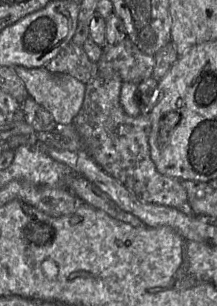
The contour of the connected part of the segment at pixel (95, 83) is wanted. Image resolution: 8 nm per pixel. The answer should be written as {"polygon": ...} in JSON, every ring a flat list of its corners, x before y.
{"polygon":[[72,41,54,58,46,63,45,68,52,73,69,74,86,85,84,100,78,115,73,121,88,155,109,175,119,180,136,197,147,203,184,209,187,206,187,191,180,180,160,174,150,155,149,134,151,120,148,114,132,117,126,114,120,103,120,90,123,84,117,73,99,73,98,65,92,62,82,46]]}

